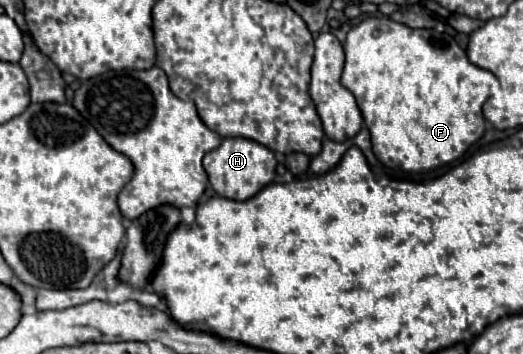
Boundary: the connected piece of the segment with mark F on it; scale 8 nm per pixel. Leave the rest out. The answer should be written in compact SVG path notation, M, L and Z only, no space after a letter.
M369 16L351 28L343 46L345 68L341 84L357 98L365 126L371 132L373 152L385 166L393 162L407 172L433 170L461 158L463 152L483 136L485 118L481 106L491 96L495 76L471 64L453 36L435 30L411 30L387 16Z

